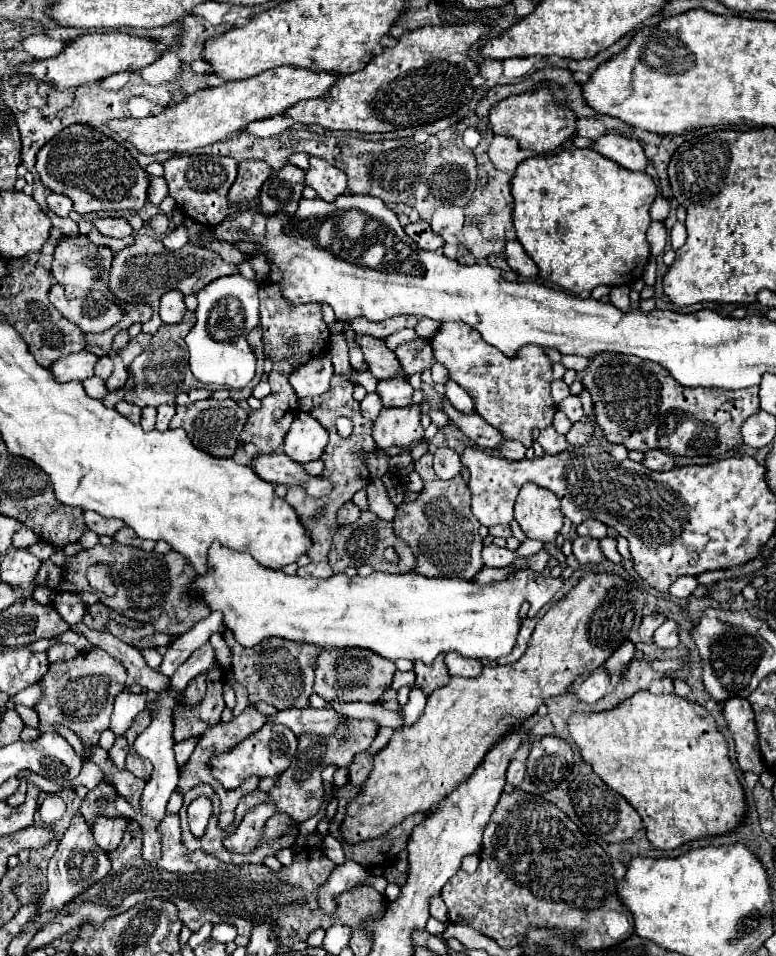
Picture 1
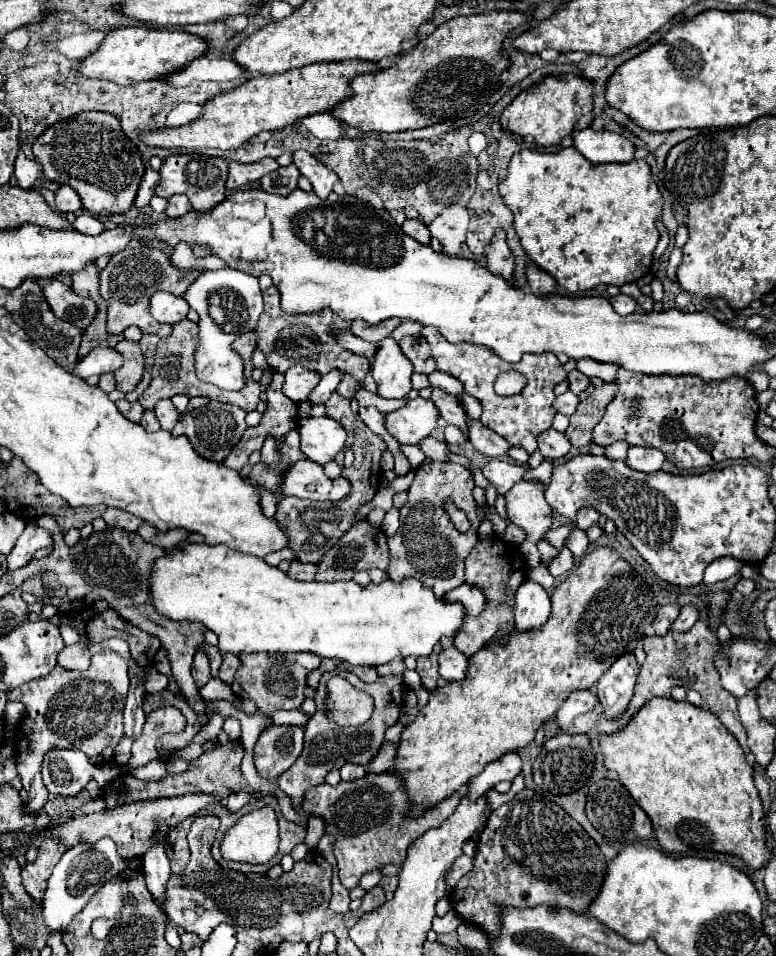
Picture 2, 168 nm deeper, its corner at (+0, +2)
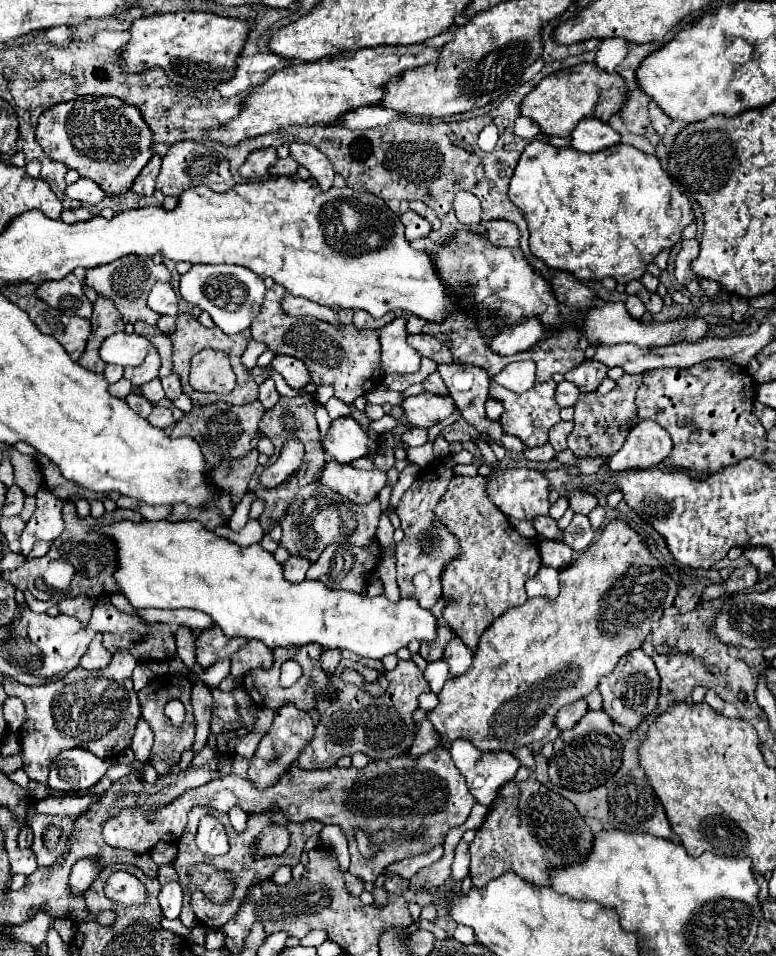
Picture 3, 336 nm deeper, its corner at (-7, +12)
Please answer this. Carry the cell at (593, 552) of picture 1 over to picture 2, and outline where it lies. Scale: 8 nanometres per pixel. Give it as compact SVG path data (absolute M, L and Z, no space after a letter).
M574 529L572 535L566 539L566 543L568 543L568 549L574 553L574 557L582 557L590 545L590 541L582 529Z

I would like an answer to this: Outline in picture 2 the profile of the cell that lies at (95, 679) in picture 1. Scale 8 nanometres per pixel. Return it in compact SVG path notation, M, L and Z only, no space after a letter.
M104 651L92 657L86 671L66 671L56 665L50 675L8 691L10 701L22 701L26 705L26 715L16 729L16 768L23 788L28 791L24 805L28 815L40 811L48 799L40 765L50 747L78 747L94 765L112 761L114 747L124 733L122 707L128 691L126 669L128 663L118 653Z

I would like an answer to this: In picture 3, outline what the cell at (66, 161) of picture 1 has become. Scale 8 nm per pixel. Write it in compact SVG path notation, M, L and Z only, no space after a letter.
M81 97L53 105L41 113L35 129L35 139L47 157L77 169L81 177L97 181L109 195L123 195L131 189L135 177L153 157L151 137L153 133L139 109L117 97Z

